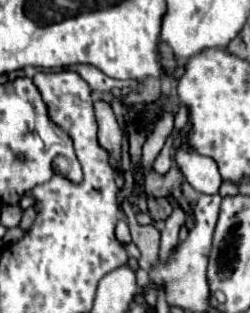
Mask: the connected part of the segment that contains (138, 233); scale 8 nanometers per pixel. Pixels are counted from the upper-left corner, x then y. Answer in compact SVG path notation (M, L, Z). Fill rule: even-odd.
M127 199L123 201L121 208L127 216L133 244L141 252L137 262L141 268L149 270L157 262L157 254L159 254L159 230L155 226L141 226L133 214L132 204Z

